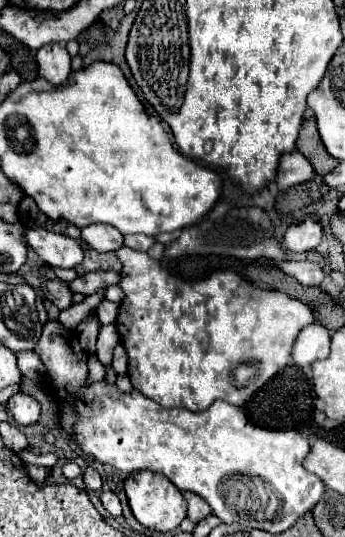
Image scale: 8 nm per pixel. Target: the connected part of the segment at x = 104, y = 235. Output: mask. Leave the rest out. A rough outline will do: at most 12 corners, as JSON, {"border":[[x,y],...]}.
{"border":[[107,224],[85,226],[81,238],[97,252],[115,252],[123,234]]}

